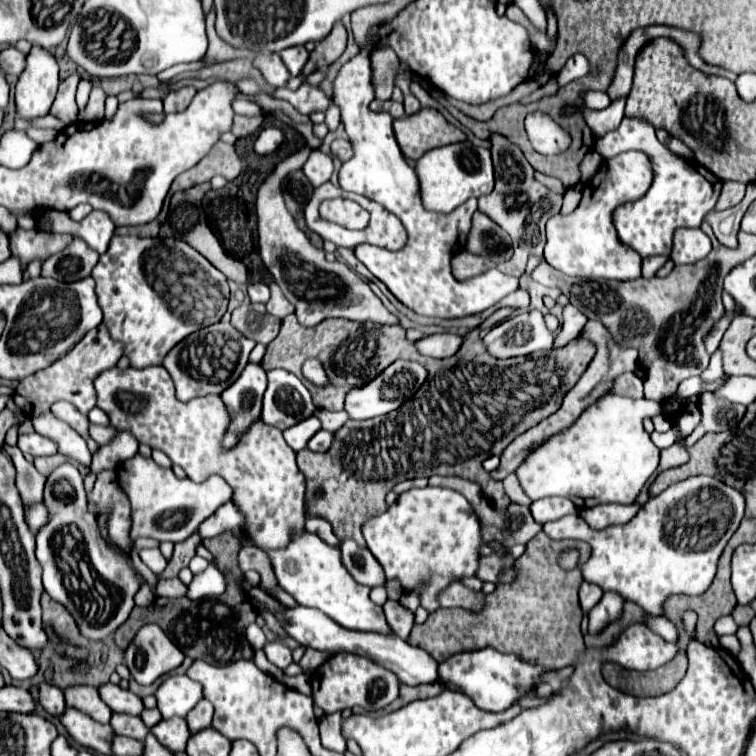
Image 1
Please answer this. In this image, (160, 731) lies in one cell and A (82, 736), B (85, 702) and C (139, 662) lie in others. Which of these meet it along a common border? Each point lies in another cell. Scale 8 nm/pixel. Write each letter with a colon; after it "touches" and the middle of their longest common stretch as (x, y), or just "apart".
A: apart
B: apart
C: apart

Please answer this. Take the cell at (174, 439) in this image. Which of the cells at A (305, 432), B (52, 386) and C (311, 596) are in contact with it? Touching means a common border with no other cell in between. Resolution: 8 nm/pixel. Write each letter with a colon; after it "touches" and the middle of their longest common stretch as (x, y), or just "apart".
A: touches (286, 442)
B: touches (95, 379)
C: touches (287, 545)

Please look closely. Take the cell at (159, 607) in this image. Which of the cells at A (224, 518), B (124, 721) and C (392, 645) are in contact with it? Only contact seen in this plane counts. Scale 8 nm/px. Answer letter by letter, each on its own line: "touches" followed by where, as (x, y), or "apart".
A: touches (224, 532)
B: apart
C: touches (251, 600)

